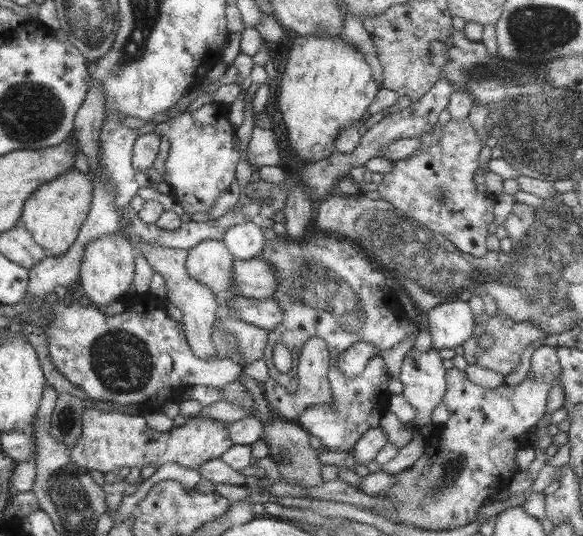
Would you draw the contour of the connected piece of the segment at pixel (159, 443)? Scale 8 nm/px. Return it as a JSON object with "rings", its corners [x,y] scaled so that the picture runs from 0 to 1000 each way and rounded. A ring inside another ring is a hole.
{"rings":[[[148,757],[139,774],[139,806],[129,826],[120,832],[120,860],[146,881],[153,877],[194,879],[206,871],[237,871],[262,864],[266,873],[280,864],[304,864],[312,871],[331,873],[346,868],[360,853],[377,853],[395,838],[395,812],[389,789],[353,776],[328,776],[309,797],[292,799],[281,808],[264,804],[249,791],[244,776],[208,769],[178,769]]]}

